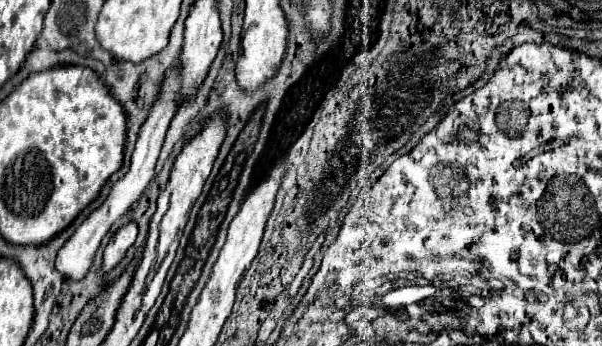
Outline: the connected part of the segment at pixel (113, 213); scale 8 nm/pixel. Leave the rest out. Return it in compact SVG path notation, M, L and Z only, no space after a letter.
M168 70L166 74L166 80L162 84L162 92L160 92L160 98L158 102L152 106L142 130L140 130L140 136L138 136L138 142L136 142L136 150L132 154L132 164L130 164L130 170L124 178L120 178L110 196L104 200L104 204L100 208L96 208L78 228L76 232L70 236L70 240L62 246L62 250L58 252L58 258L56 258L56 268L66 276L66 278L72 278L72 280L80 280L84 278L84 274L88 272L90 264L92 264L92 258L102 242L102 238L108 234L108 230L112 228L112 224L116 224L130 208L132 204L138 202L138 198L142 196L142 192L146 190L148 182L152 180L154 176L154 166L156 166L156 160L158 160L158 154L160 154L160 148L162 148L162 142L164 142L164 136L166 136L166 130L168 130L168 124L170 120L174 118L176 114L176 106L174 106L174 98L176 98L176 92L178 92L178 74L176 70Z

